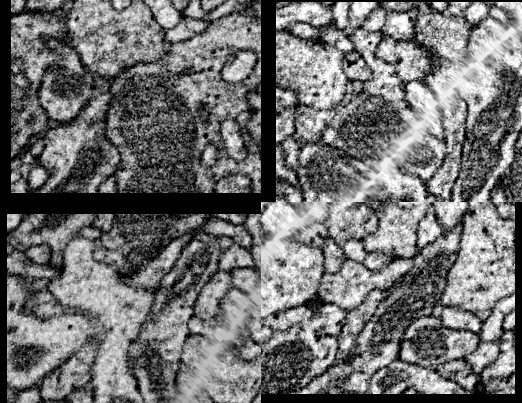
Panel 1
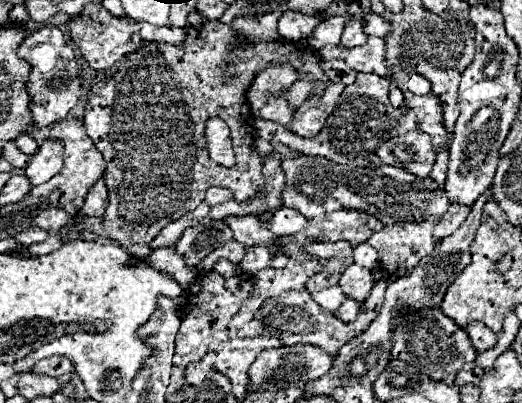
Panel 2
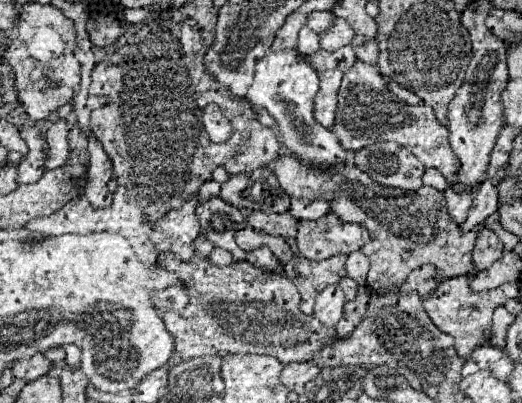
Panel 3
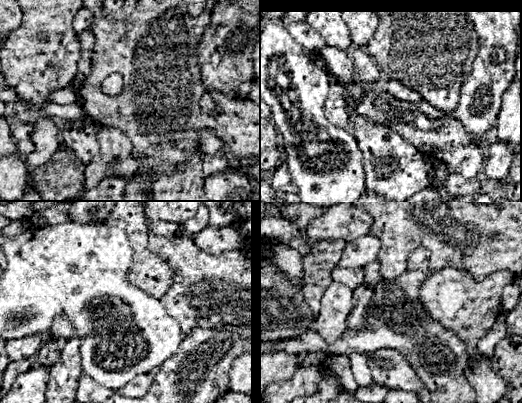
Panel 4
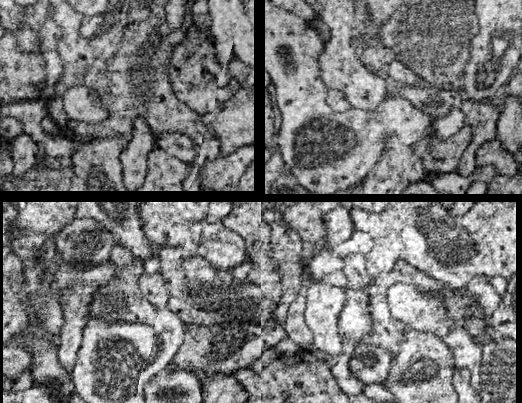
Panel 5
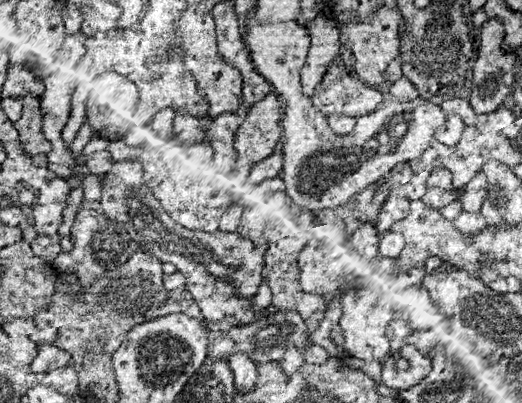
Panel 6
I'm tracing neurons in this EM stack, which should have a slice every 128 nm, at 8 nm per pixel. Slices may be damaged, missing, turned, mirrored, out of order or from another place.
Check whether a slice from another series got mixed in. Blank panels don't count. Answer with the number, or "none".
none

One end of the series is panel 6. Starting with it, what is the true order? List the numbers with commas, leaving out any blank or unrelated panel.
6, 5, 4, 3, 2, 1

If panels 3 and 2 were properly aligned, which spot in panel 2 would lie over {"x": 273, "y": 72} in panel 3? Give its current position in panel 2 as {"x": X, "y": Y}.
{"x": 267, "y": 83}

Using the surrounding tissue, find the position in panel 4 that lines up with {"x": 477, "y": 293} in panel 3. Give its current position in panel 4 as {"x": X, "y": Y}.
{"x": 486, "y": 278}

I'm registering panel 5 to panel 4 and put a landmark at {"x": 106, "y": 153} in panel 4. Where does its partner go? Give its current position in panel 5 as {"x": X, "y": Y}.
{"x": 88, "y": 169}

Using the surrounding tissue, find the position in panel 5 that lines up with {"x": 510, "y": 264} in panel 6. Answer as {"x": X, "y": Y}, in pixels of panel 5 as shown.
{"x": 481, "y": 259}

